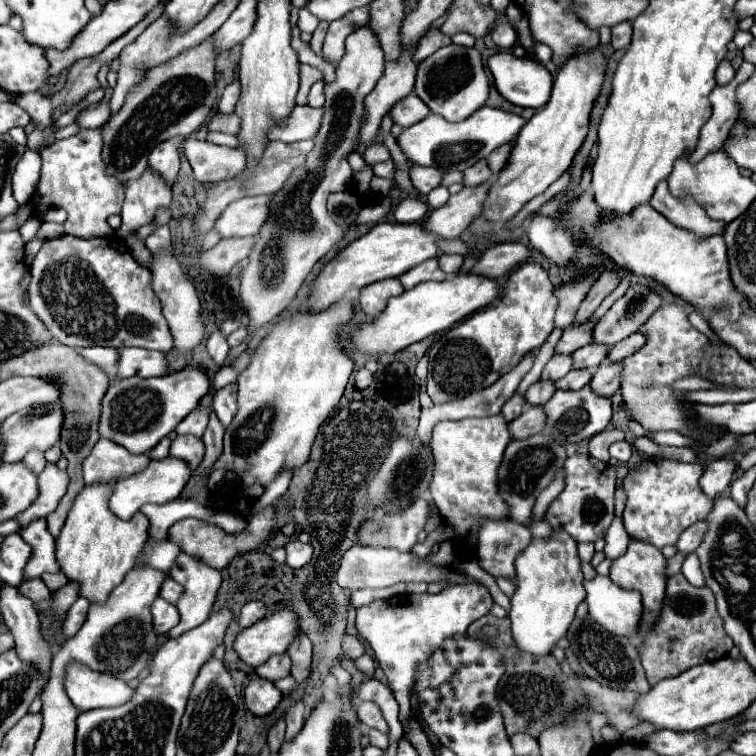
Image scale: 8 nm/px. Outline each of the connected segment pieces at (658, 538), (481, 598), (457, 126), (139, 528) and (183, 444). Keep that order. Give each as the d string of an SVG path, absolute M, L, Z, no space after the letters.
M645 460L639 470L629 472L623 480L623 488L627 492L623 522L627 534L657 548L677 544L685 528L705 520L711 512L713 500L703 496L699 488L701 474L703 466L699 462L683 464L675 460Z
M455 584L437 594L405 594L403 598L373 600L367 606L357 608L357 632L375 652L375 658L387 676L389 688L395 694L395 700L401 708L399 720L405 728L405 720L411 712L411 688L417 680L419 662L427 660L445 638L465 634L469 624L477 618L489 614L493 598L483 584Z
M489 106L475 110L463 122L447 122L443 116L431 112L425 120L405 128L397 136L397 144L411 164L433 166L439 168L441 172L453 172L453 168L463 172L471 168L477 160L487 158L495 148L511 142L517 136L517 132L523 128L523 124L525 120L521 116Z
M95 484L85 486L85 490L75 498L61 534L55 540L55 556L61 572L69 582L79 584L79 596L87 598L91 604L105 604L107 596L123 576L135 566L149 534L149 520L143 514L135 514L131 520L121 520L107 508L107 496L111 486Z
M177 436L171 444L169 456L185 460L191 470L197 470L205 454L205 446L201 440L195 440L193 436Z

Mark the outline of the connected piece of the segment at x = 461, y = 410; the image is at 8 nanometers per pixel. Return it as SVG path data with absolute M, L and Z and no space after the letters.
M529 352L513 370L509 370L507 374L503 374L491 388L485 388L483 392L473 392L471 396L465 396L463 400L451 400L451 404L433 404L431 408L421 412L421 420L419 420L419 428L417 428L417 438L427 444L429 436L431 436L431 428L441 422L441 420L463 420L463 418L489 418L501 412L501 406L515 394L519 382L523 380L523 376L531 370L535 362L535 352Z

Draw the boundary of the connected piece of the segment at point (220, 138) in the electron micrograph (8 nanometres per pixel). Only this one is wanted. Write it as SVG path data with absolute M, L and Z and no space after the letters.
M209 132L207 140L217 145L225 145L232 148L237 148L239 146L239 140L235 135L221 132Z

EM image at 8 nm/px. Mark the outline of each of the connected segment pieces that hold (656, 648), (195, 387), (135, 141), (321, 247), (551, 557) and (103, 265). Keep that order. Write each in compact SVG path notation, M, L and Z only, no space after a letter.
M683 574L671 576L667 580L661 618L655 630L647 634L647 640L641 646L641 662L647 672L649 684L655 686L659 680L677 676L689 670L691 666L727 656L731 648L733 640L727 636L723 628L723 618L717 612L713 592L709 588L695 588L687 584Z
M189 366L161 378L125 378L109 386L101 400L99 434L127 448L131 454L147 454L161 438L165 438L199 400L209 392L209 380L201 368Z
M215 36L211 40L203 40L203 44L189 48L187 52L181 52L179 56L171 58L169 62L151 68L145 78L127 94L125 104L119 112L115 112L109 122L103 126L103 164L105 172L113 176L123 186L129 180L137 180L147 170L147 156L157 146L157 142L165 142L169 138L185 138L193 134L217 108L217 88L215 88L215 62L217 62L217 48L215 48Z
M369 26L357 28L345 42L345 56L337 64L335 80L325 84L325 116L315 138L315 148L307 156L305 168L297 168L285 188L275 194L271 216L259 232L259 240L249 256L249 266L241 278L241 298L251 316L249 328L255 330L275 320L297 296L311 268L321 260L343 236L345 228L327 216L327 196L347 190L353 170L347 156L357 150L357 130L363 116L363 98L375 88L383 74L383 50L377 34Z
M553 532L549 540L533 538L531 544L515 560L517 590L511 598L511 632L515 646L533 656L547 656L573 622L577 606L585 598L581 560L575 540L565 532Z
M59 236L43 242L39 254L31 264L31 308L35 314L47 324L51 336L65 346L71 348L87 348L87 346L137 346L147 350L169 352L173 350L171 332L167 328L167 320L163 320L159 298L151 288L151 272L139 266L129 248L119 238L75 238L75 236Z

